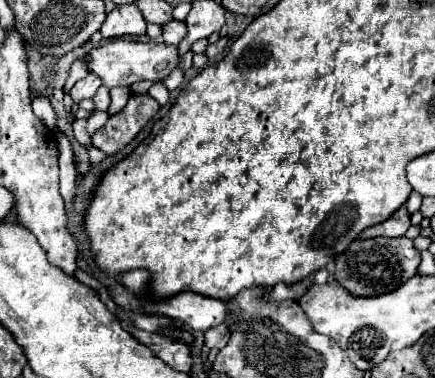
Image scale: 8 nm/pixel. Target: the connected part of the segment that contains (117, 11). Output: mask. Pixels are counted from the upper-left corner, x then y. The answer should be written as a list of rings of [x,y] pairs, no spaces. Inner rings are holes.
[[[135,5],[115,7],[101,25],[101,33],[105,39],[123,37],[123,35],[145,35],[145,31],[147,31],[147,21]]]

